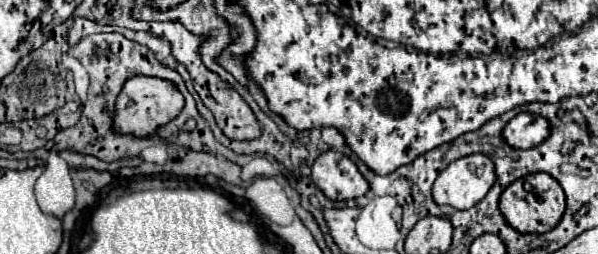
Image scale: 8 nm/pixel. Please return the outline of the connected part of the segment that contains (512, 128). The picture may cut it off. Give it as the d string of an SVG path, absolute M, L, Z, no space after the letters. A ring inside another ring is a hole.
M518 114L502 130L502 138L512 148L534 148L548 136L548 122L542 116Z

